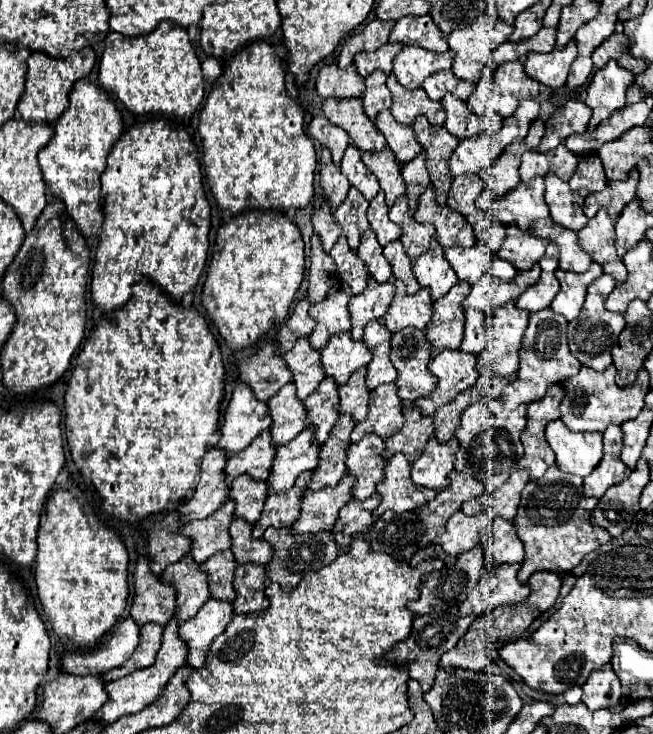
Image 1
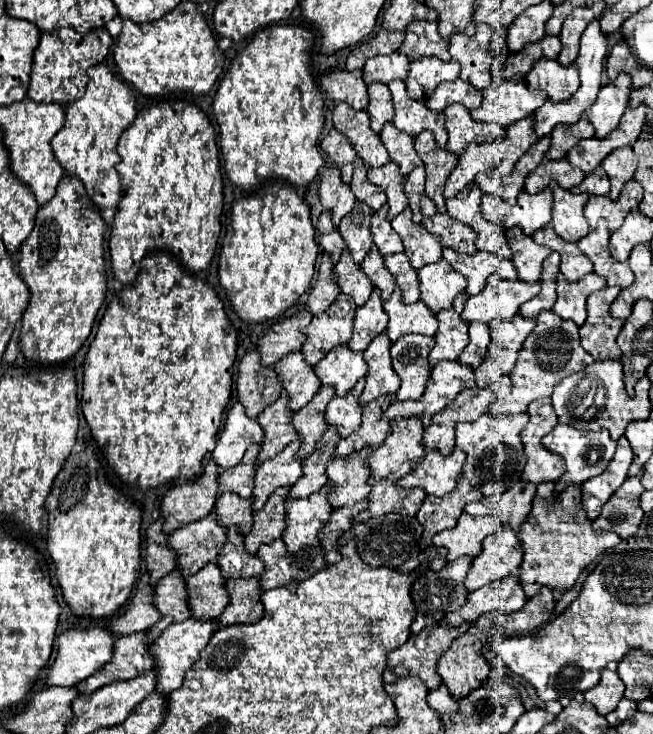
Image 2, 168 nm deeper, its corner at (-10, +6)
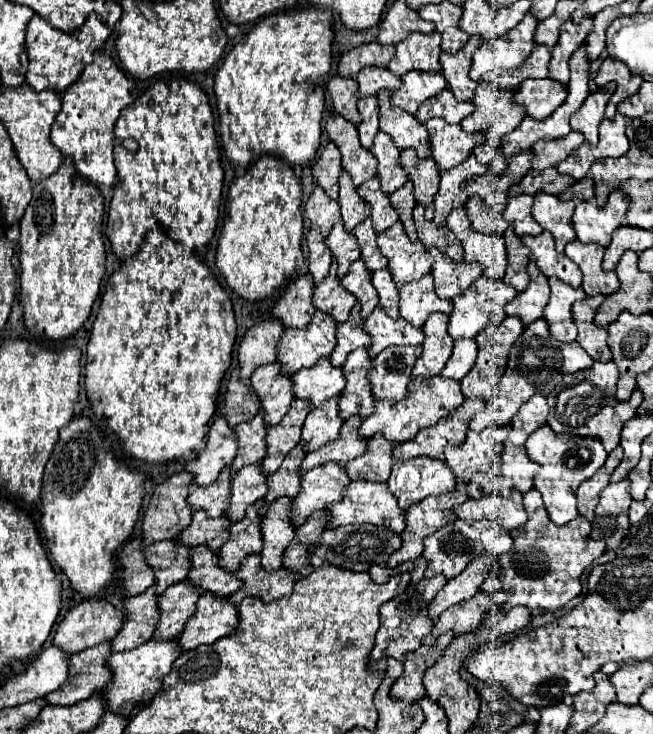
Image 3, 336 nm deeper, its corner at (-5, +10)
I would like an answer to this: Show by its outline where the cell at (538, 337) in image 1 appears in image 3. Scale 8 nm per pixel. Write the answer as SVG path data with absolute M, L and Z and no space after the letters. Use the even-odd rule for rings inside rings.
M540 318L532 322L530 326L526 326L524 332L514 342L510 356L508 356L508 368L500 382L500 392L496 398L488 400L484 416L488 416L490 426L504 426L530 396L534 394L548 396L550 390L554 390L554 386L562 382L566 374L576 374L578 370L584 370L590 364L594 364L594 360L576 342L562 344L554 340L548 332L546 322Z

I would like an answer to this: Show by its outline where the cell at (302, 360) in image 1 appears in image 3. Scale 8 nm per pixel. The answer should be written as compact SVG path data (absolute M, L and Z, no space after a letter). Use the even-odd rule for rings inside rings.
M272 362L254 370L250 378L250 388L258 396L260 412L264 414L266 426L278 424L288 412L290 402L294 400L290 376L282 376L280 364Z

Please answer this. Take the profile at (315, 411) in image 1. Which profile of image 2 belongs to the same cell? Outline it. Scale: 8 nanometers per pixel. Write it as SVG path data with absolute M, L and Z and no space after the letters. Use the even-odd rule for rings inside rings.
M321 386L319 392L313 396L313 400L307 406L303 406L299 412L295 412L293 426L299 430L299 438L303 440L299 458L311 454L323 432L329 428L325 420L325 408L333 396L335 390L331 390L331 386Z

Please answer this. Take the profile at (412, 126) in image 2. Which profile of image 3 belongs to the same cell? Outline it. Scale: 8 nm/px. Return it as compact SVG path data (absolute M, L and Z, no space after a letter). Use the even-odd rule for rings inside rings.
M378 92L378 106L380 106L380 130L388 134L398 150L412 148L416 150L418 158L430 158L430 144L428 144L428 130L422 126L416 116L406 114L402 108L390 104L390 92Z

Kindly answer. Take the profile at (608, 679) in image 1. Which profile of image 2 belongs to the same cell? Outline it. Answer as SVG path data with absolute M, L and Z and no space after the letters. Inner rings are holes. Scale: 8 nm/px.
M603 668L599 684L585 692L585 700L591 702L597 708L597 712L605 716L617 708L617 702L623 698L623 692L625 692L625 686L619 674L611 668Z

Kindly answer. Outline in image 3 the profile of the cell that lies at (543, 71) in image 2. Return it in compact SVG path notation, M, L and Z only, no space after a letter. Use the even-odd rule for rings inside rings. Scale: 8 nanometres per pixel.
M550 78L526 80L514 92L514 102L524 106L526 116L534 120L546 120L564 100L566 100L566 86Z

